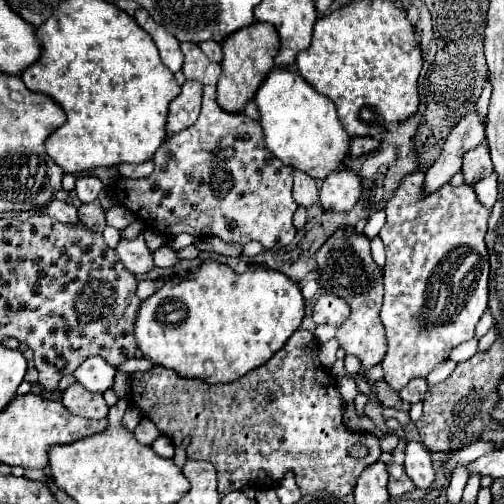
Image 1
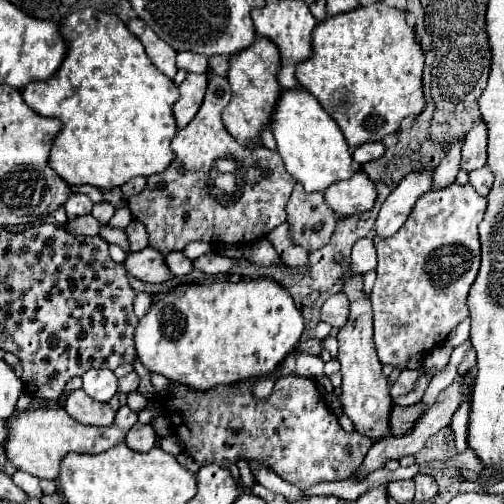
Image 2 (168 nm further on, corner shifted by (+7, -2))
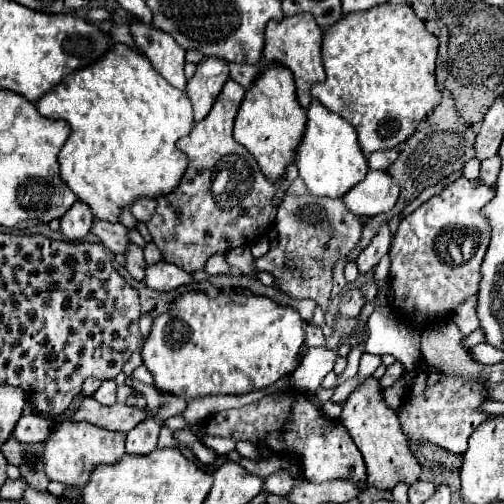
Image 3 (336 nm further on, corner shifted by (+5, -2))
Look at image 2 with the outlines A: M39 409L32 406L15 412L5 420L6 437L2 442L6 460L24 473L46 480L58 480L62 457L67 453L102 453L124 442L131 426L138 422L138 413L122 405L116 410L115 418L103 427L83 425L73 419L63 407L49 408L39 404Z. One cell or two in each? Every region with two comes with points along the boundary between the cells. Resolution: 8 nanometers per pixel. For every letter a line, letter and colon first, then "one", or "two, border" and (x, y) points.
A: one

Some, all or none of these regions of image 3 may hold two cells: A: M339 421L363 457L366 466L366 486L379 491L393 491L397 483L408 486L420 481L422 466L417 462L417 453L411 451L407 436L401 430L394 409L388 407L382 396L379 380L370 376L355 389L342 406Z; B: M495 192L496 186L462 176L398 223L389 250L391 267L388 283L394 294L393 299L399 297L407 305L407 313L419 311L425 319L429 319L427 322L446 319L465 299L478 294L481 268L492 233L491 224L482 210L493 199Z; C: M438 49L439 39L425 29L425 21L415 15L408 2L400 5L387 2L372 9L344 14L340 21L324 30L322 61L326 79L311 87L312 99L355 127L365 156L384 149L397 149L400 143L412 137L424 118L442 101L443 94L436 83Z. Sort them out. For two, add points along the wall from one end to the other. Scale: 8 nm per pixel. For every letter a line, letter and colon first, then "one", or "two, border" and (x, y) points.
A: one
B: one
C: one

